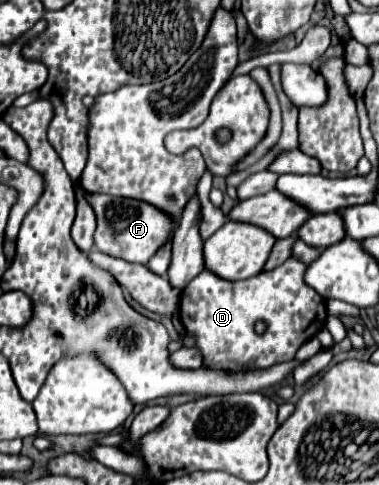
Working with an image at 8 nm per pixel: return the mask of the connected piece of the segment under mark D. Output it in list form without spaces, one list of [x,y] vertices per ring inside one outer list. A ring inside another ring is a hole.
[[[289,257],[277,269],[259,273],[245,281],[225,281],[209,271],[201,271],[181,293],[179,317],[185,331],[195,337],[195,347],[203,355],[203,365],[215,371],[235,373],[235,371],[245,371],[245,367],[267,369],[271,365],[291,361],[297,349],[307,339],[315,337],[315,333],[321,331],[327,321],[327,309],[323,297],[317,295],[309,285],[305,285],[303,275],[305,275],[305,263],[299,263],[293,257]],[[257,319],[267,321],[267,331],[263,335],[257,335],[253,329]]]

